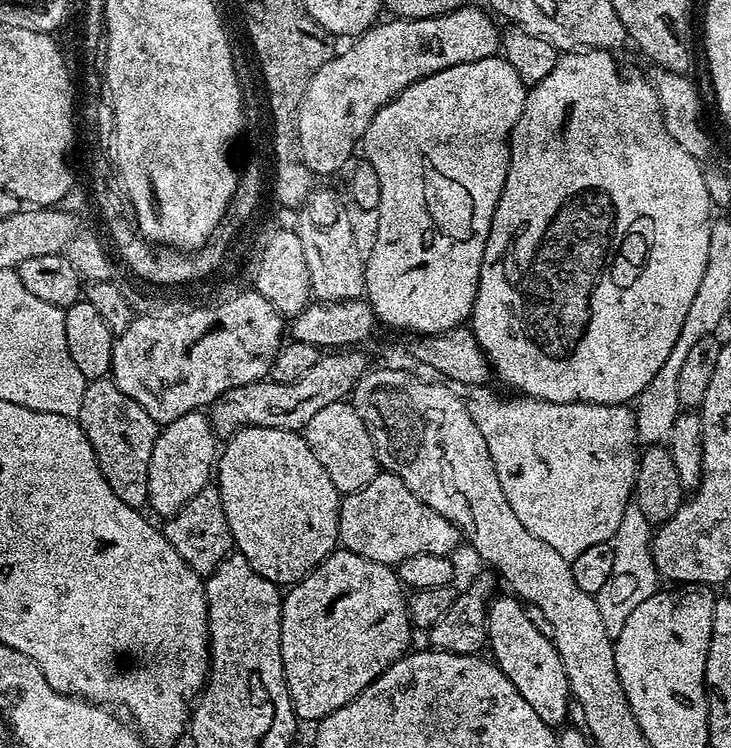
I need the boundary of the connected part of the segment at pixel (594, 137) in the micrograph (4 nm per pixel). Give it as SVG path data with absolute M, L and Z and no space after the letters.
M603 48L565 52L542 82L528 88L528 97L508 145L506 182L486 238L470 327L498 380L500 376L508 390L535 400L559 404L628 404L635 401L661 369L670 350L674 349L689 313L690 302L706 271L714 205L703 181L701 161L686 154L686 150L670 138L660 113L655 87L649 81L647 84L644 80L623 80L612 56L615 55Z

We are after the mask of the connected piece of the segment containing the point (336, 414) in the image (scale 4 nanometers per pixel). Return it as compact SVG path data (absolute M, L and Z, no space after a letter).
M347 399L332 402L319 410L302 429L302 435L310 450L314 450L314 458L322 462L322 470L330 474L330 482L334 482L341 494L362 490L362 486L381 471L370 430L366 430L366 422L358 418L358 410Z

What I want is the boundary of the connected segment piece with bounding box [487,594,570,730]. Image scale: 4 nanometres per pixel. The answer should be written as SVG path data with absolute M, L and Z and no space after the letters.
M497 595L488 605L488 642L492 648L491 659L518 686L518 694L530 702L534 714L556 730L565 723L570 708L570 689L568 675L564 669L562 658L552 641L546 634L541 634L526 618L526 607L515 595Z

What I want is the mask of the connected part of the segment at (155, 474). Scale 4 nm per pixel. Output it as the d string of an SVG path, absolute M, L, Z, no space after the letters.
M203 411L182 414L182 418L163 425L150 454L147 507L153 508L160 518L167 518L182 510L198 490L209 487L218 459L216 443L218 437L212 430L211 419Z

